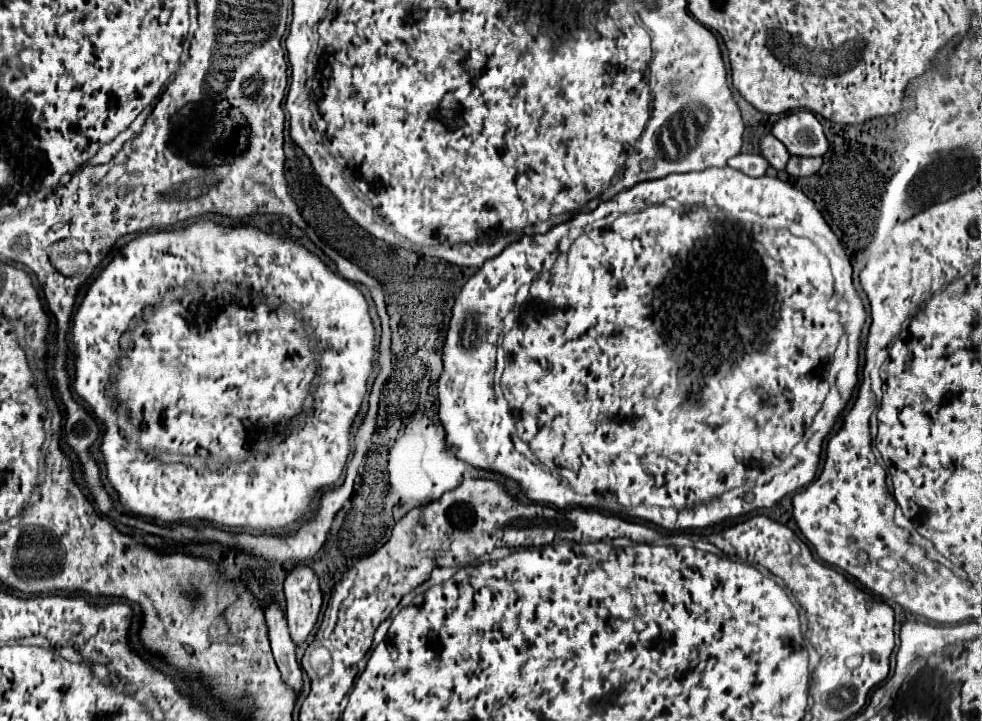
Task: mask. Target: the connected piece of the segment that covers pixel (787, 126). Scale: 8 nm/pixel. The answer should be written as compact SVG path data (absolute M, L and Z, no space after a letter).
M810 111L788 113L772 125L772 135L784 143L790 155L822 157L828 149L820 121Z

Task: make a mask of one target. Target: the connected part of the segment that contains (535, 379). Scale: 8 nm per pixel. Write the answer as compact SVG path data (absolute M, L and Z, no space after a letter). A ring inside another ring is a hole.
M712 167L712 169L698 171L698 173L666 175L664 179L642 181L642 183L634 185L632 189L624 189L612 201L600 203L600 207L596 211L580 213L570 223L556 225L546 235L534 235L534 237L524 235L518 243L508 245L498 257L486 261L482 265L482 269L478 269L478 273L474 273L468 279L468 283L462 287L460 295L456 297L456 305L452 309L450 329L448 329L446 343L444 343L444 373L438 381L438 401L440 401L438 415L440 415L444 429L446 429L446 441L450 445L458 447L458 451L456 451L458 459L462 459L474 467L500 471L502 475L518 481L520 487L524 489L524 493L528 493L528 497L538 501L538 503L550 503L550 505L556 505L560 509L579 506L585 508L600 507L600 509L604 507L606 511L612 509L614 513L618 513L618 509L620 509L618 505L622 505L622 507L628 507L628 505L676 507L678 513L674 513L672 517L664 517L662 509L648 509L648 507L644 507L644 511L650 511L652 515L648 515L648 517L638 515L638 517L648 519L648 521L652 517L652 523L656 523L664 529L670 529L670 525L672 525L670 531L674 531L674 529L704 529L704 527L722 523L724 519L732 519L732 517L740 517L740 515L746 515L750 511L756 511L756 509L772 507L786 493L796 491L814 479L814 473L816 473L816 467L820 461L822 441L830 433L838 413L848 403L850 393L858 381L858 377L856 377L858 343L860 343L864 319L866 319L864 305L862 305L856 289L852 287L850 259L846 257L844 247L838 241L838 237L832 233L828 223L822 219L820 211L814 207L814 203L802 191L794 189L792 185L780 181L777 177L768 175L748 177L732 167L722 167L722 169ZM594 221L598 221L598 229L582 235L576 241L576 245L572 245L578 249L570 249L574 253L568 253L566 269L560 275L552 271L552 273L544 273L542 277L539 277L546 255L559 253L559 243L562 241L562 237L566 237L568 229L574 225L584 227L584 225L594 223ZM524 283L532 283L530 301L524 303L524 307L516 319L516 325L512 327L510 333L504 335L504 341L498 340L503 336L504 317L512 311L514 301L516 301L516 291Z

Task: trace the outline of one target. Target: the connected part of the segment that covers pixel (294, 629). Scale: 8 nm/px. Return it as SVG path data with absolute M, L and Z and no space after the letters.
M306 565L294 567L284 581L284 593L290 637L294 645L304 645L318 621L322 605L322 593L314 571Z

